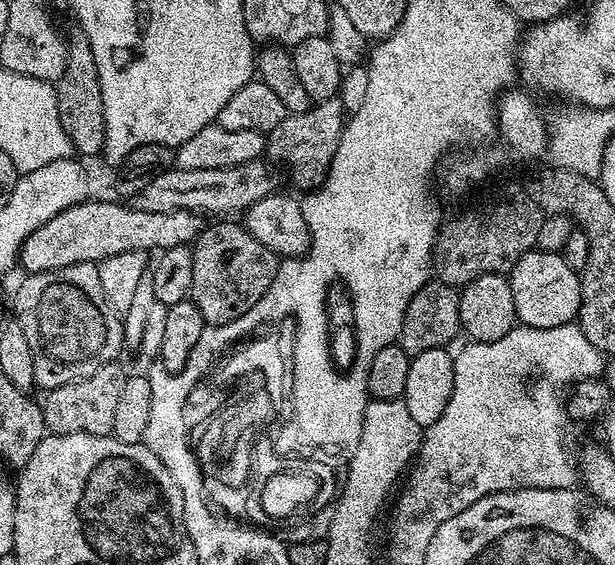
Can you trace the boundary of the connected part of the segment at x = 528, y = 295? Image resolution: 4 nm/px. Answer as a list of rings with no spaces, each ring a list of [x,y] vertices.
[[[532,249],[521,255],[509,272],[509,290],[520,324],[528,327],[560,327],[579,314],[580,276],[554,251]]]

